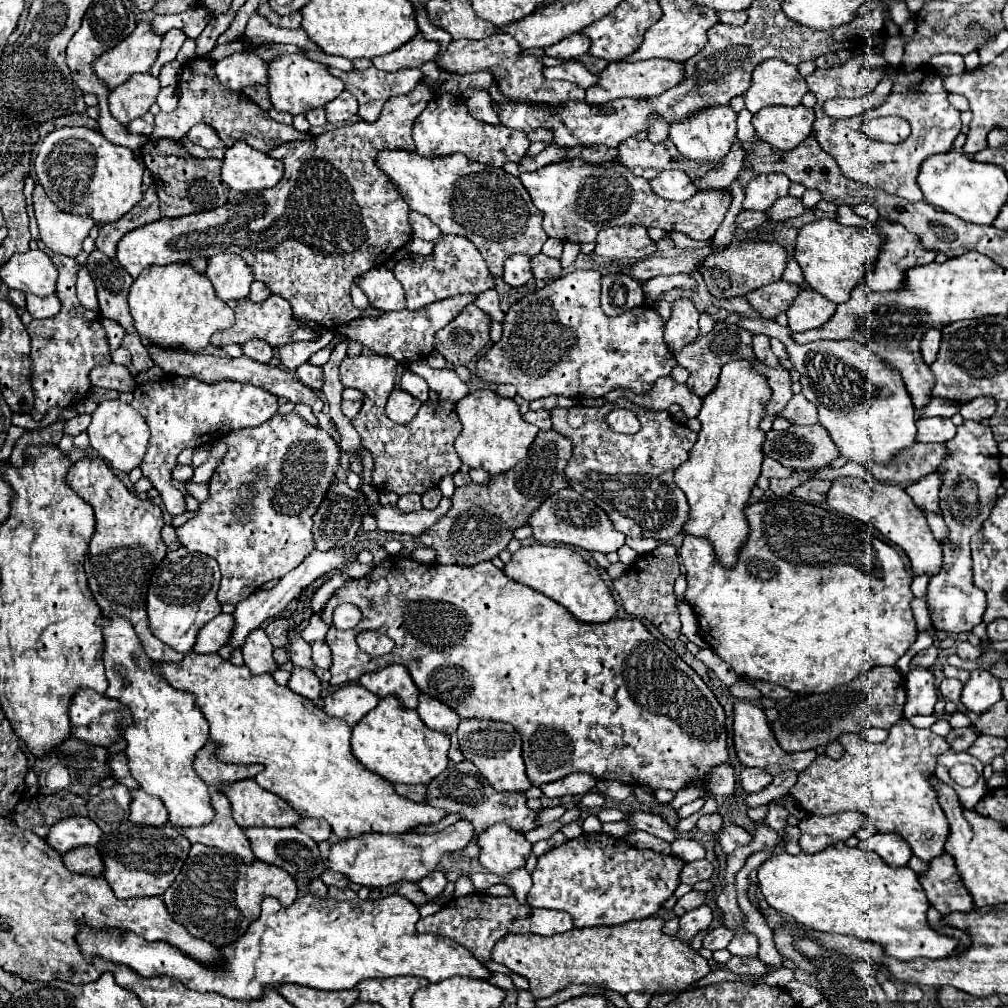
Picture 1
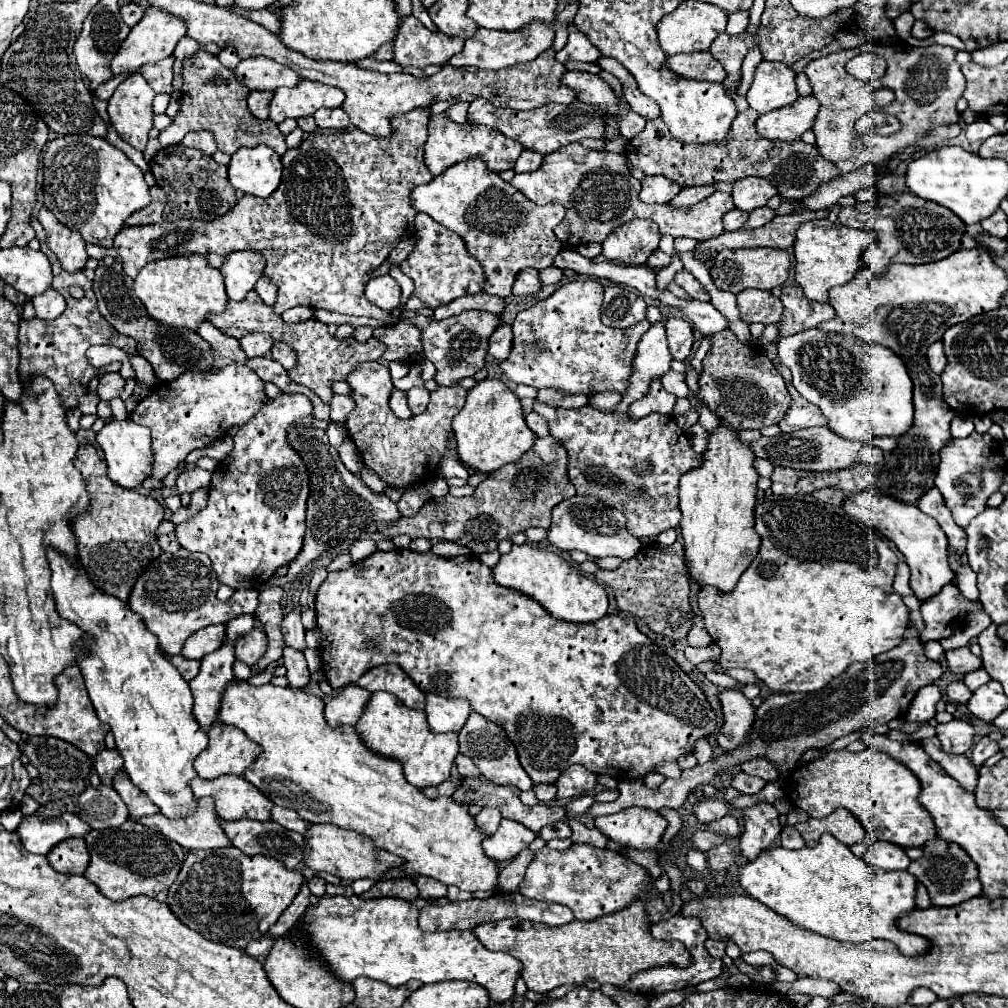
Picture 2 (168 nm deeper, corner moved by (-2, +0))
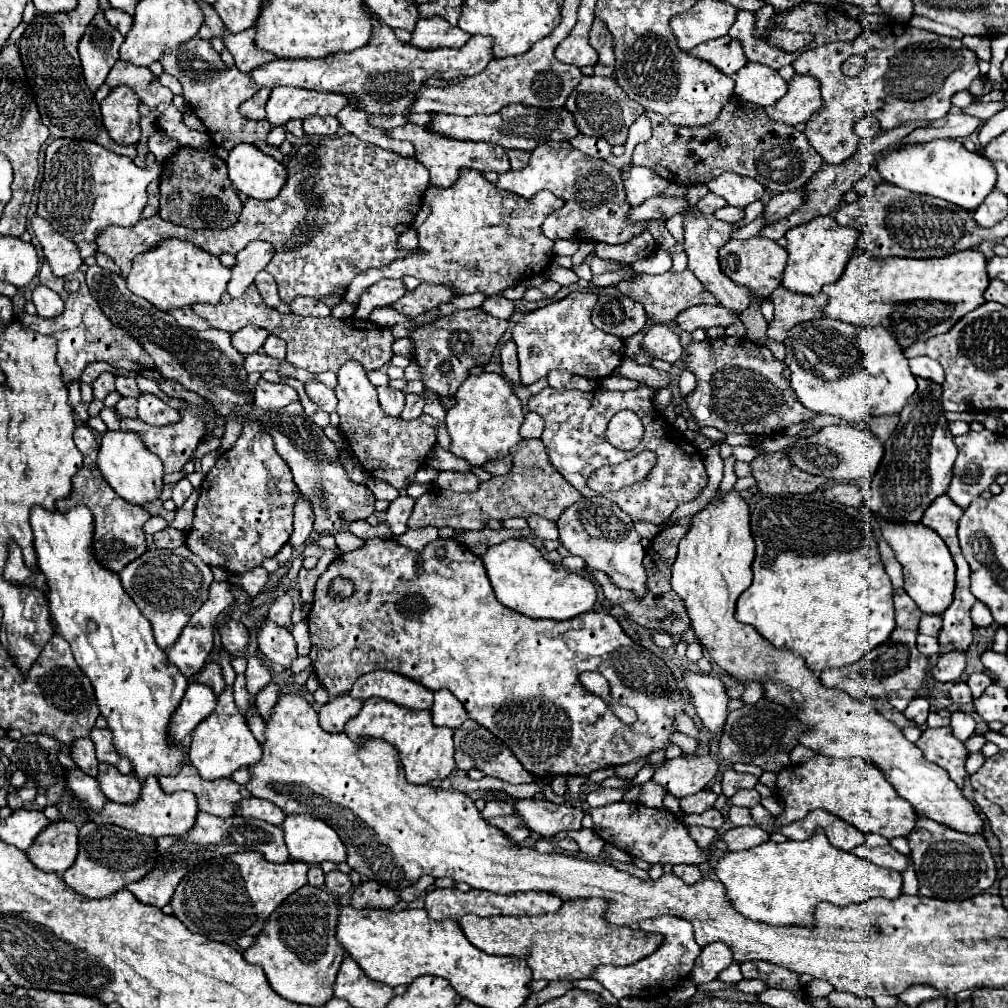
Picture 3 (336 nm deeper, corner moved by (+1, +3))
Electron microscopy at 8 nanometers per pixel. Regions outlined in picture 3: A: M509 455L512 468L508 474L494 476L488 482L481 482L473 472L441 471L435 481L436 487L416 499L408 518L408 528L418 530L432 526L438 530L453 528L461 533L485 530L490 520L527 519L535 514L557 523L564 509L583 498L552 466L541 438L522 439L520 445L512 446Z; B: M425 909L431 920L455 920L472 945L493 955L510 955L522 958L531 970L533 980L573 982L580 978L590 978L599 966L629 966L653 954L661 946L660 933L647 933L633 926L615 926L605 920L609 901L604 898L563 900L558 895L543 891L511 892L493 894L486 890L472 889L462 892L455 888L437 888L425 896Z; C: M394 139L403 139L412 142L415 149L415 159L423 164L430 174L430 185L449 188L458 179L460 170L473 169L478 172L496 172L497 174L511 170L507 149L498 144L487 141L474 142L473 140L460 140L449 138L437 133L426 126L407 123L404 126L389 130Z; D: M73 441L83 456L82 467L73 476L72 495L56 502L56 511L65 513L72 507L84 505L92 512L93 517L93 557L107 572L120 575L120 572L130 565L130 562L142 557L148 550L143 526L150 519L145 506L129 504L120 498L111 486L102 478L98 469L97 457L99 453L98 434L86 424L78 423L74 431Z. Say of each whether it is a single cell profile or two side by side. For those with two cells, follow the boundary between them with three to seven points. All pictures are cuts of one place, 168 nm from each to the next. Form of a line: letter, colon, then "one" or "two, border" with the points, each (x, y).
A: two, border (480, 481), (477, 487), (470, 492), (458, 492), (435, 487)
B: two, border (564, 900), (554, 913), (535, 916), (499, 914), (487, 917), (468, 913), (456, 920)
C: one
D: one

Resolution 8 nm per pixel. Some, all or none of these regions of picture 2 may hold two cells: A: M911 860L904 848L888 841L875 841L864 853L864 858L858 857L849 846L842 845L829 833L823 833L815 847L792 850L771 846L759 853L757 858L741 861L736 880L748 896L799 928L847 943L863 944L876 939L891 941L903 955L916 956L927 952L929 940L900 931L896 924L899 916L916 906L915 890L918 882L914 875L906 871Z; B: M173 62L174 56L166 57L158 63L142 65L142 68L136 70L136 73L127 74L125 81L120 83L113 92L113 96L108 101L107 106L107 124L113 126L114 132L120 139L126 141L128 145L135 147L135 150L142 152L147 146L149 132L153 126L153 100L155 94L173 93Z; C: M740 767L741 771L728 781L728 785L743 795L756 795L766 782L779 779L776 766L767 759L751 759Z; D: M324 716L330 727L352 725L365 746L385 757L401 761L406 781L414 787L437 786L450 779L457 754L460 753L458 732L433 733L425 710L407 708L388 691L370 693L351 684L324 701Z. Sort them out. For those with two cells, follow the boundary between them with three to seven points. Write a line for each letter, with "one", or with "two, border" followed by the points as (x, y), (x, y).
A: two, border (863, 860), (878, 868), (905, 870)
B: two, border (136, 73), (144, 79), (155, 93)
C: two, border (741, 772), (758, 776), (765, 782)
D: two, border (371, 693), (362, 709), (355, 725)

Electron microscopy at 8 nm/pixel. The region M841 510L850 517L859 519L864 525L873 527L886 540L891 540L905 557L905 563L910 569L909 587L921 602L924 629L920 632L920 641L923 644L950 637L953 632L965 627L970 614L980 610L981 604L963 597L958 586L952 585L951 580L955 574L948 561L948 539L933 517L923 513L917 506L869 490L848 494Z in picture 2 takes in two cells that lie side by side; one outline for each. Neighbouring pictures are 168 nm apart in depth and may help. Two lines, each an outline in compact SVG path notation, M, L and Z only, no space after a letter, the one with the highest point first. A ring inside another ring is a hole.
M865 490L848 494L841 510L850 517L859 519L859 522L865 523L864 525L873 527L886 540L891 540L895 544L898 551L905 557L905 563L909 566L909 587L919 602L927 601L935 594L939 594L943 586L951 583L951 580L954 579L955 574L948 561L947 536L940 528L939 523L935 522L933 517L923 513L917 506Z
M948 583L939 594L921 602L924 629L920 632L920 641L924 644L950 637L953 632L963 629L968 623L967 617L980 608L981 604L963 597L957 585Z

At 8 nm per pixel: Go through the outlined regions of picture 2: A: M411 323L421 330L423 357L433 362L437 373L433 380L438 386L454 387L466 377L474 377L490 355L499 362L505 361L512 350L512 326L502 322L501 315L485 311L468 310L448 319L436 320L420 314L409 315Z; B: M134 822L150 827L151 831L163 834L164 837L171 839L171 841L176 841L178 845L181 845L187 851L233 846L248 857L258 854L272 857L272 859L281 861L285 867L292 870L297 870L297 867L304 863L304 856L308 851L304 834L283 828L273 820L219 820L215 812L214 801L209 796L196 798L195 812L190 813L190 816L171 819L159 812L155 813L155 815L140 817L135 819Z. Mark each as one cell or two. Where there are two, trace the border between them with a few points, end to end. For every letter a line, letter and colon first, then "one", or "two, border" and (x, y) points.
A: two, border (502, 323), (488, 339), (488, 354)
B: two, border (220, 820), (219, 825), (231, 845)

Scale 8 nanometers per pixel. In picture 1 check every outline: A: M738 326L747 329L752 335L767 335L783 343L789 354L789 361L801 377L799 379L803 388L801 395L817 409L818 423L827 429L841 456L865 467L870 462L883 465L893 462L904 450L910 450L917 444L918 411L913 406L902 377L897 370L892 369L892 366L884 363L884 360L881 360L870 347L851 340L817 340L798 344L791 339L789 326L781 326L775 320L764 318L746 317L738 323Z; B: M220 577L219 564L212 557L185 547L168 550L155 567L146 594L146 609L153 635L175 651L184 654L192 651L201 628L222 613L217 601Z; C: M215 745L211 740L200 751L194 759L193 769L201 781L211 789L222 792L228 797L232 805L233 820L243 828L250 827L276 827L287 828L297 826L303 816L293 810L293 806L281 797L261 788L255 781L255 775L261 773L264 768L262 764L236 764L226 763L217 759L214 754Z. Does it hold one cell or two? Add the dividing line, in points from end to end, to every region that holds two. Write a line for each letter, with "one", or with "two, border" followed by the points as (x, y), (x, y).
A: one
B: one
C: two, border (253, 778), (235, 780), (231, 784), (227, 784), (222, 791)

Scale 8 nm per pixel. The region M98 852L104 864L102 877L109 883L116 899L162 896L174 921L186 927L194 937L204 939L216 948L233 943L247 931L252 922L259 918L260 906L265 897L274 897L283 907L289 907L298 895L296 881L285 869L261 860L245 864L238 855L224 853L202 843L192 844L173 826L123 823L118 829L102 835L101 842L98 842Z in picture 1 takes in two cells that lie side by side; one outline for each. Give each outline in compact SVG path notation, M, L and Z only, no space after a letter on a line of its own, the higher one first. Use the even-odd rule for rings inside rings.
M133 822L123 823L118 829L104 833L101 842L98 842L98 852L104 864L102 877L109 883L116 899L160 897L176 880L191 844L173 826L152 827Z
M194 843L176 880L163 893L162 901L174 921L186 927L194 937L219 948L239 939L259 918L265 897L274 897L283 907L289 907L297 898L297 892L294 877L285 869L261 860L245 864L238 855Z

